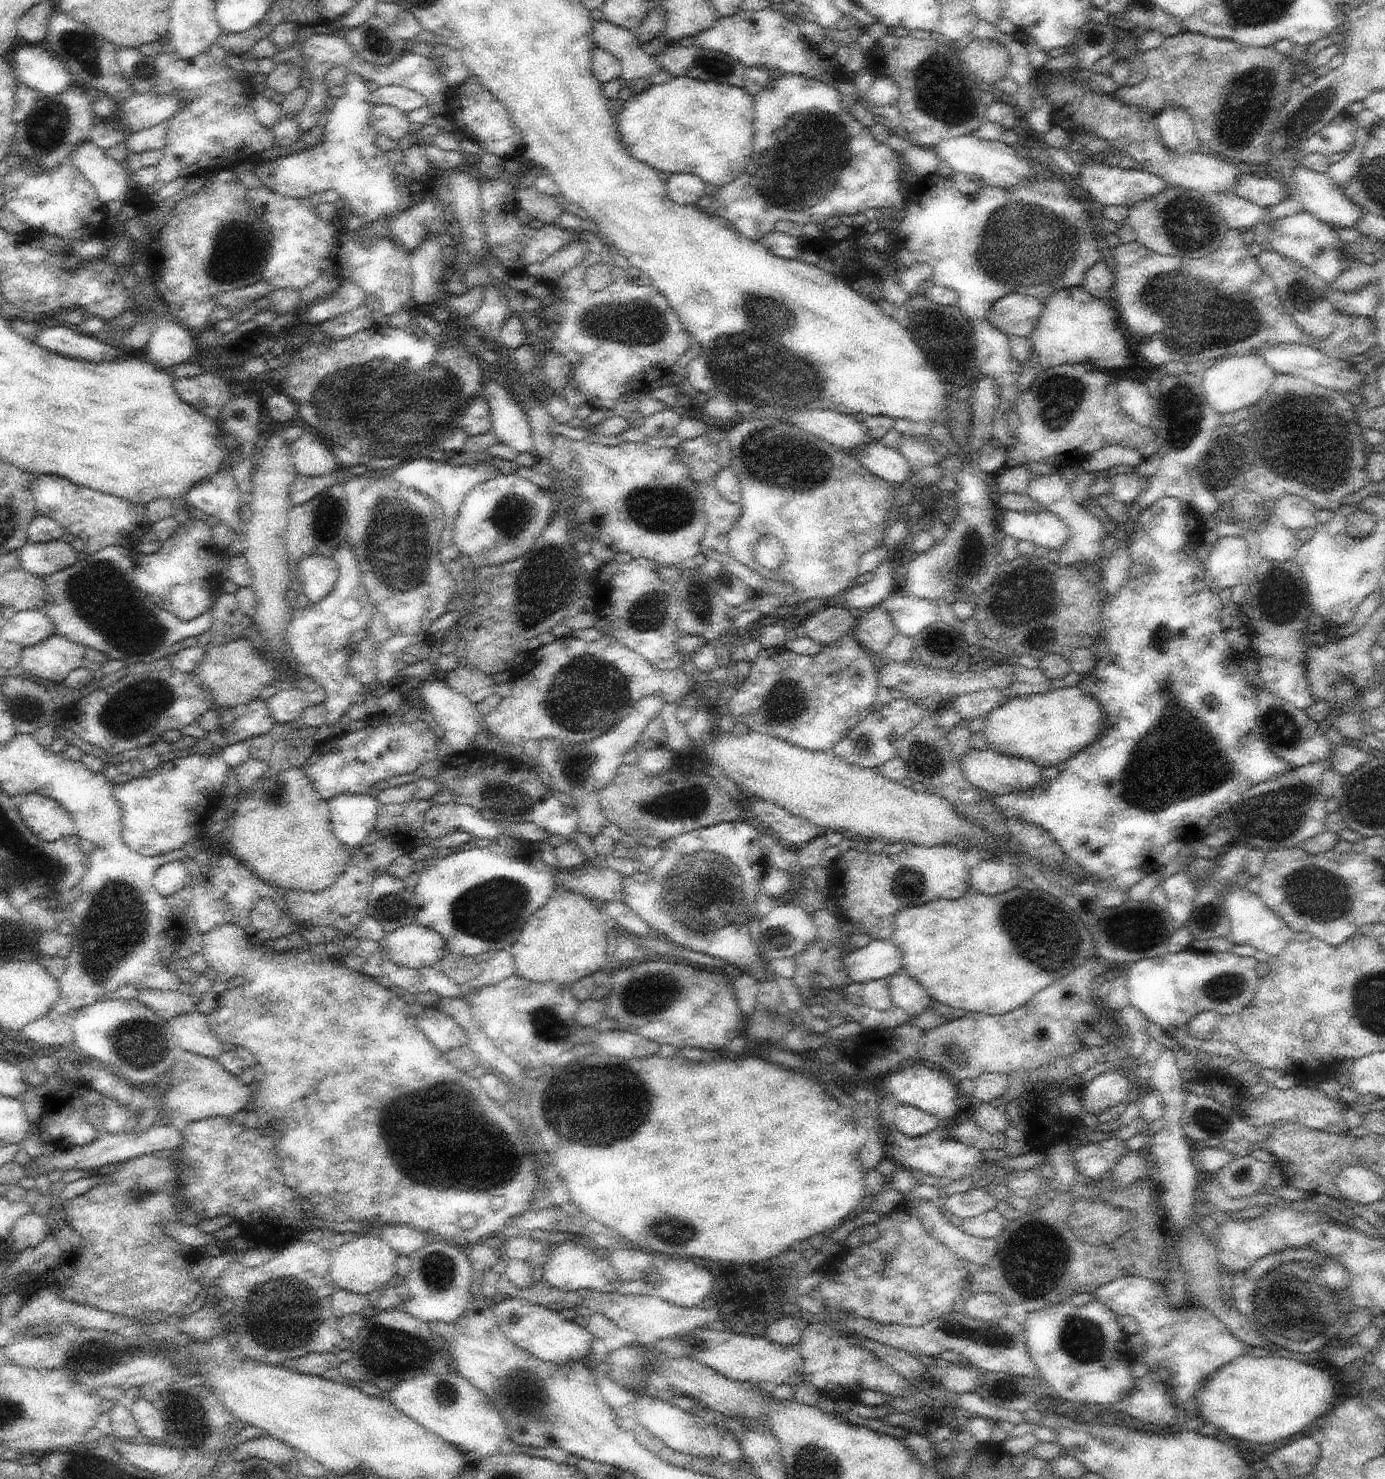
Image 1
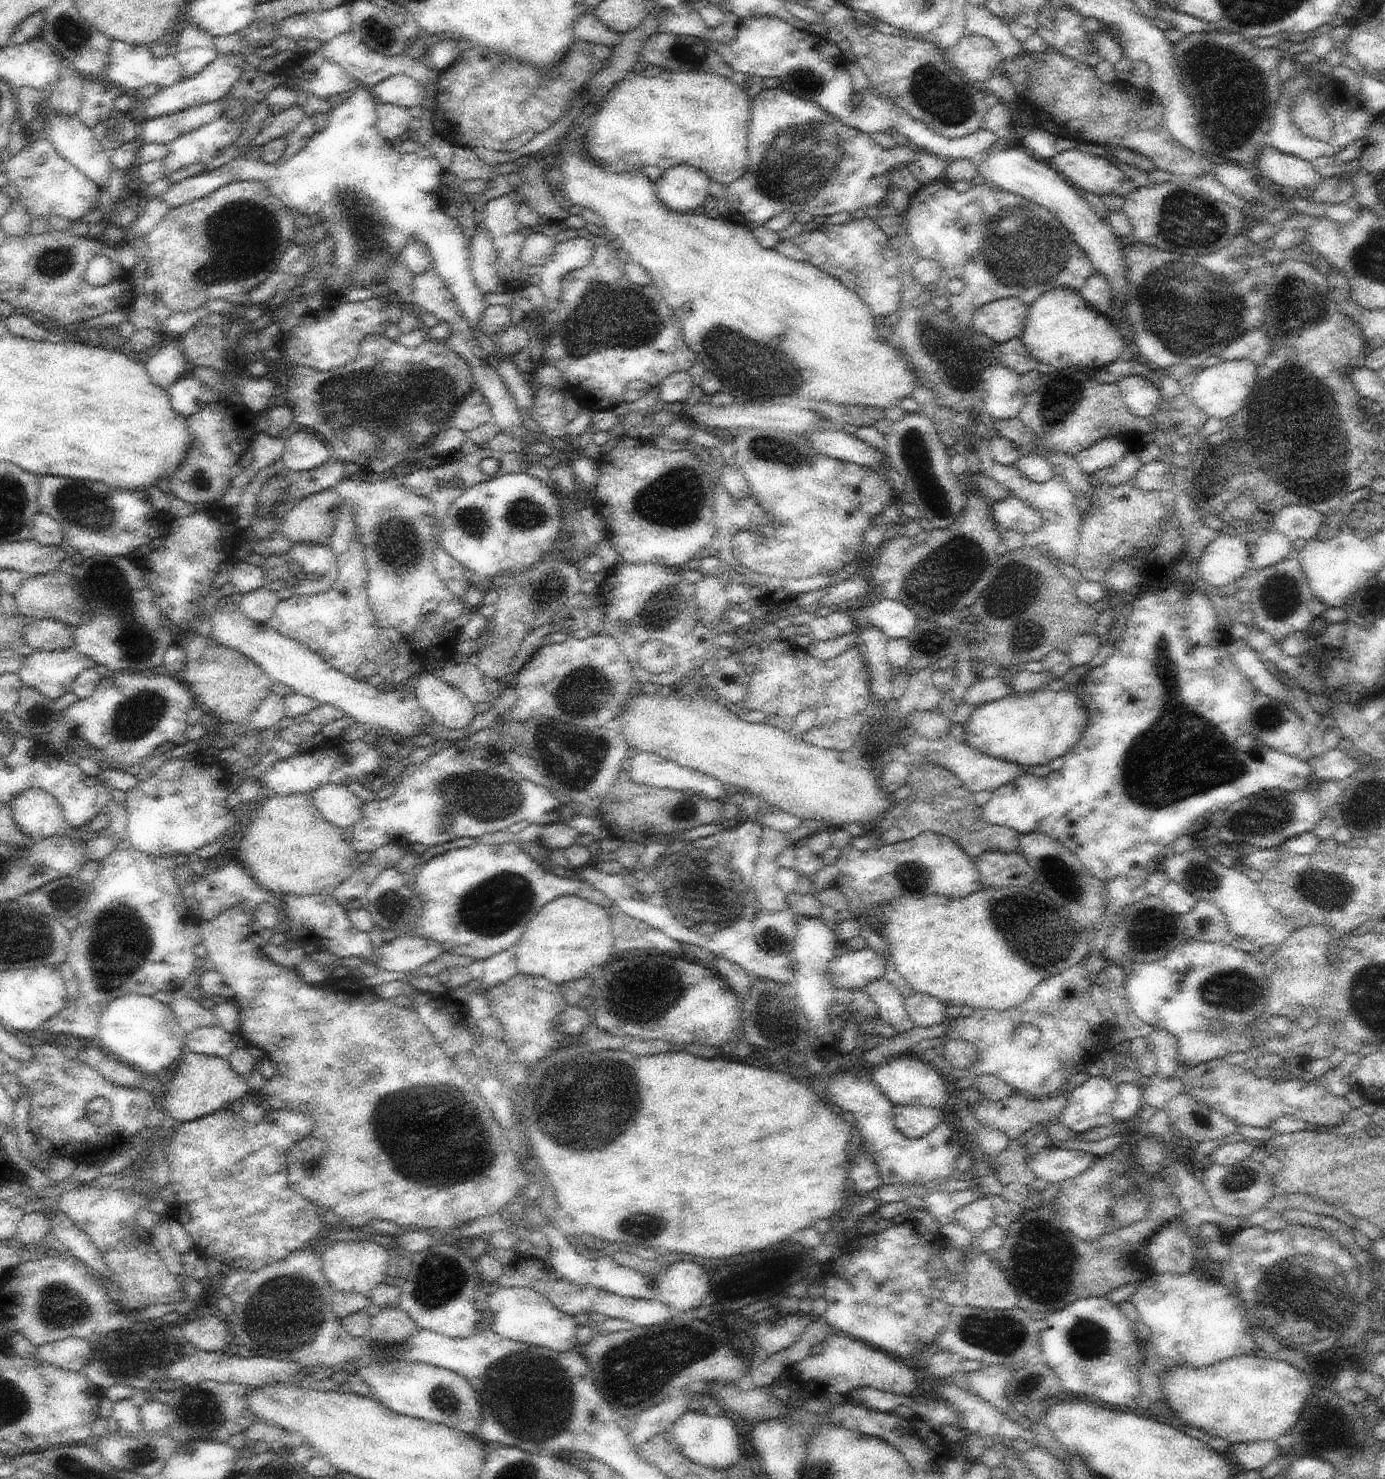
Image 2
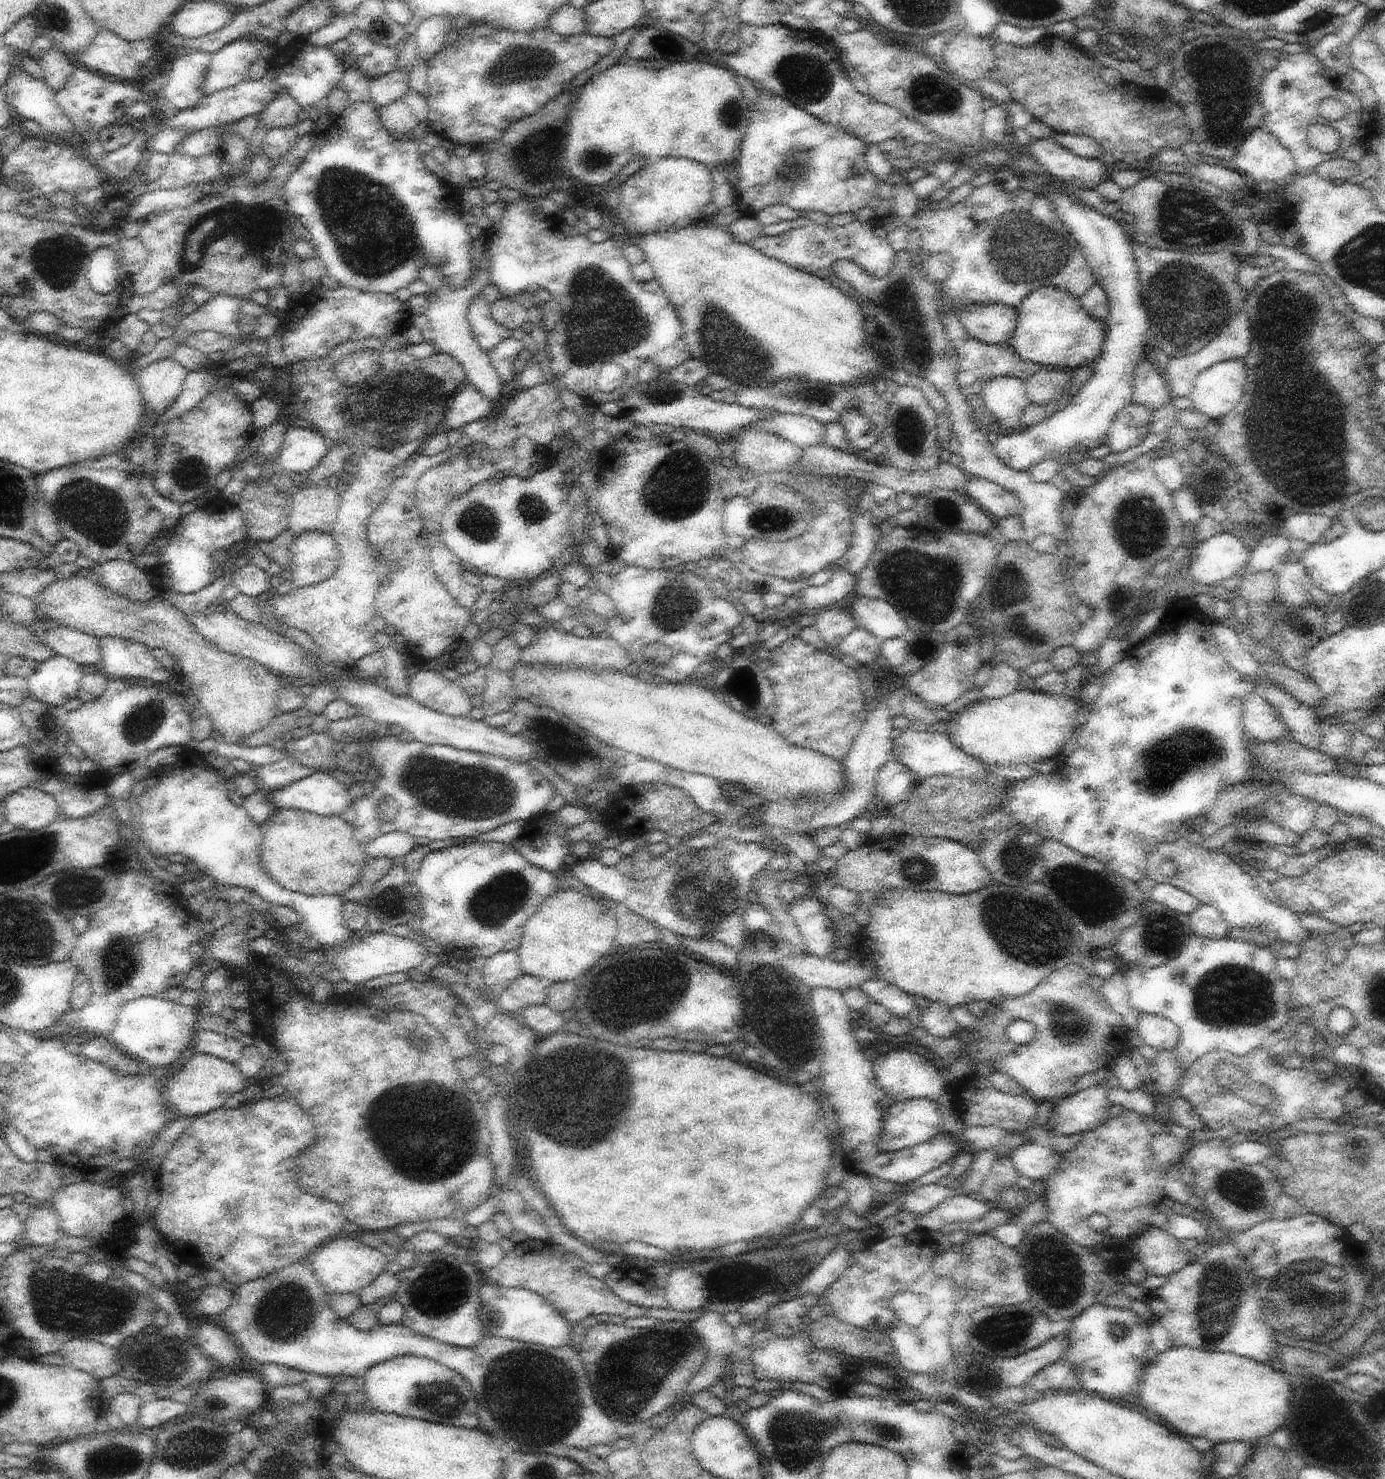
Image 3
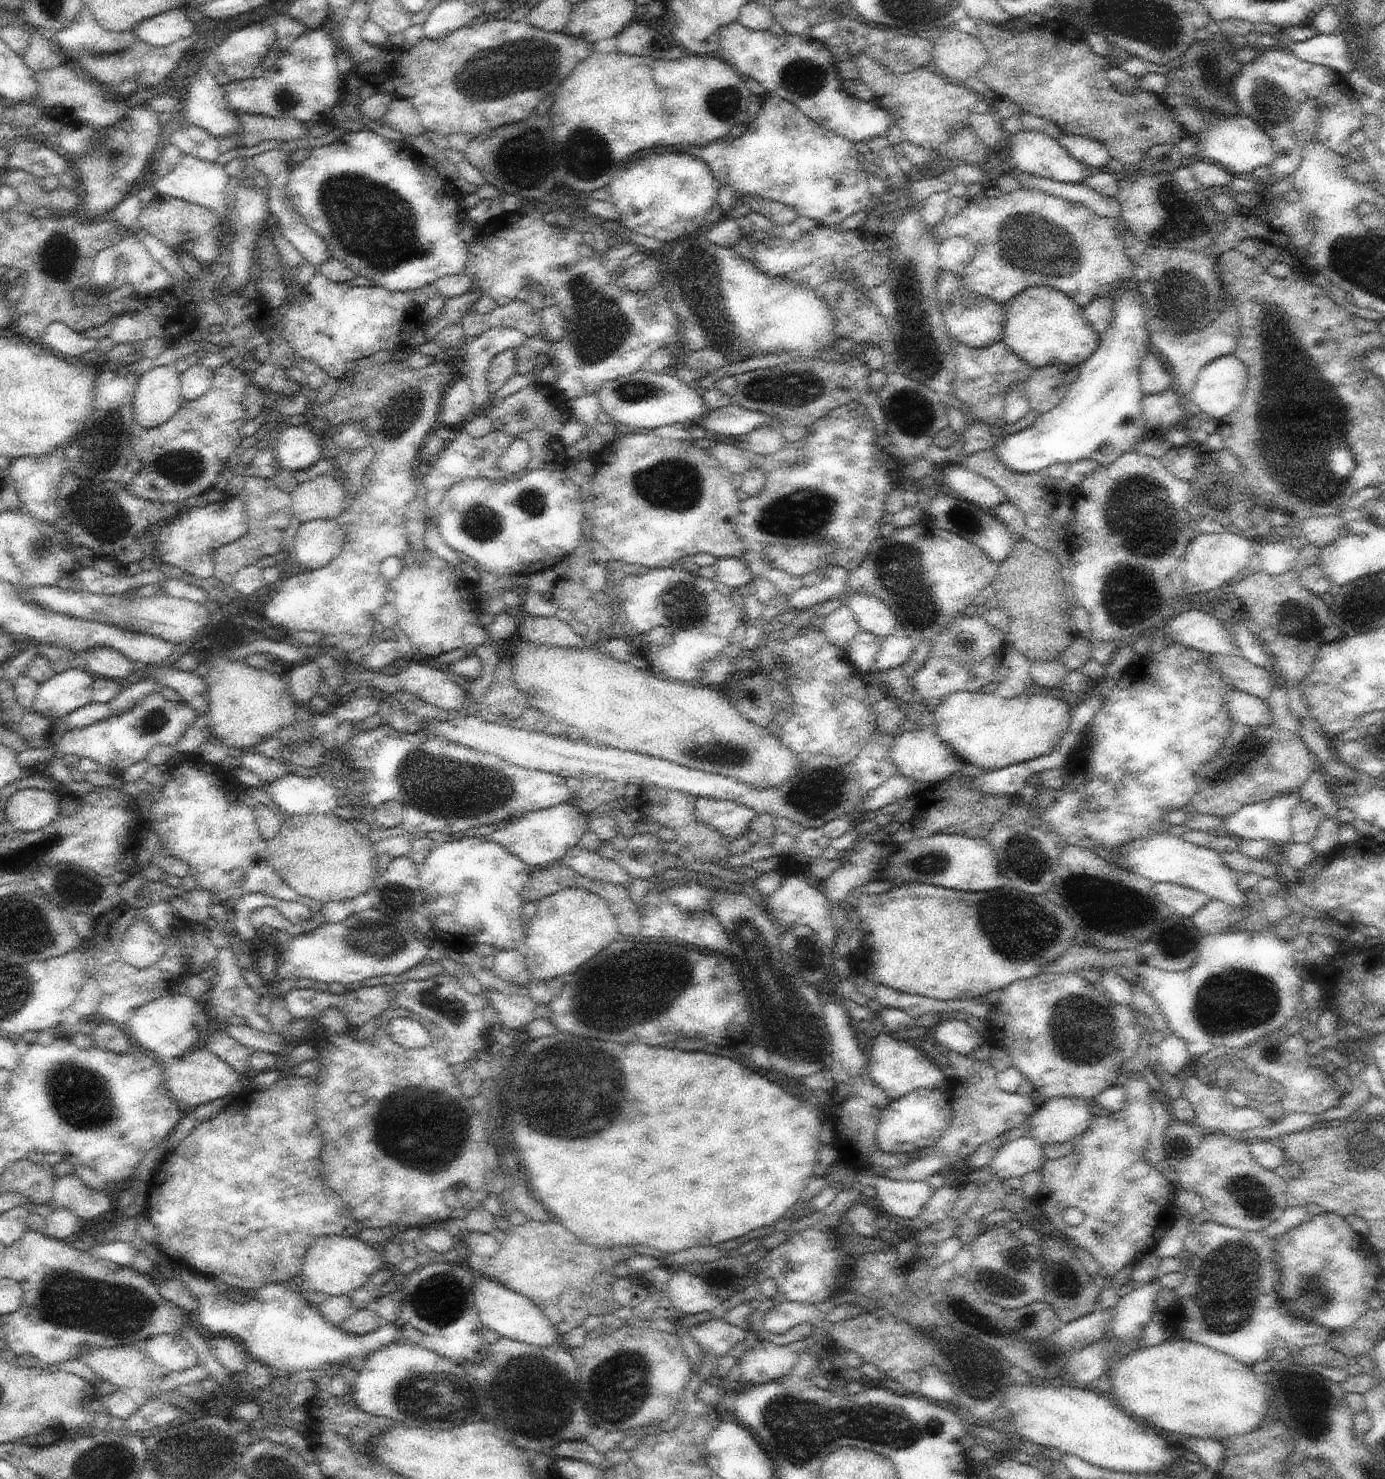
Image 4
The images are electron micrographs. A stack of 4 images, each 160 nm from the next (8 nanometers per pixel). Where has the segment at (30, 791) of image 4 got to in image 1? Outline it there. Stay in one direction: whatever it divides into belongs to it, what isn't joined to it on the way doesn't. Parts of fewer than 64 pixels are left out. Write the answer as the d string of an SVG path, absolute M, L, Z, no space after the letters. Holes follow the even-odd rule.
M28 793L19 803L18 811L28 829L44 841L56 841L76 833L68 810L39 793Z

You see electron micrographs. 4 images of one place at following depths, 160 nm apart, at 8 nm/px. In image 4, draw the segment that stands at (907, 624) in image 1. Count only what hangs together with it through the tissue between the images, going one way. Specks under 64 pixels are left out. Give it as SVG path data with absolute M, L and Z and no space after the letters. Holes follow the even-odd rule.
M849 592L844 602L854 613L862 631L868 631L885 639L901 633L896 614L877 596Z

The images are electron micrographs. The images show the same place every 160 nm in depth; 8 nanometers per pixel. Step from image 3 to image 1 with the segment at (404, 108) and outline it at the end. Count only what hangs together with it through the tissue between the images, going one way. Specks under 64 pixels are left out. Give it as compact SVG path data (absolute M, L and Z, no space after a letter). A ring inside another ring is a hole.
M375 105L370 116L370 125L376 133L396 142L411 134L410 124L406 113L389 105Z

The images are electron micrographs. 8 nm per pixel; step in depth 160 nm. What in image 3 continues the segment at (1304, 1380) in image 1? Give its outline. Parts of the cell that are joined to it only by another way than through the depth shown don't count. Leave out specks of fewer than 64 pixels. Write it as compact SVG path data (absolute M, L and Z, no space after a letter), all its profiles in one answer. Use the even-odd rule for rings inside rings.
M1172 1346L1156 1355L1154 1360L1147 1362L1136 1394L1146 1410L1170 1422L1173 1430L1178 1430L1180 1435L1186 1438L1202 1437L1214 1445L1226 1441L1252 1443L1272 1435L1284 1422L1290 1410L1292 1388L1282 1372L1286 1371L1276 1372L1268 1363L1262 1364L1230 1351L1207 1351L1189 1346Z

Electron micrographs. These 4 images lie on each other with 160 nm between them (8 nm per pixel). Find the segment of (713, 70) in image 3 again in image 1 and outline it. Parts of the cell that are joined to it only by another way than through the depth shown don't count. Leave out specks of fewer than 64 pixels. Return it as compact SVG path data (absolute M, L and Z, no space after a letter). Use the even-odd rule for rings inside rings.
M680 76L666 83L651 85L629 100L617 114L618 128L624 146L630 146L630 156L636 156L636 160L648 164L658 173L694 174L716 188L724 187L744 174L754 150L755 136L754 97L744 88Z

